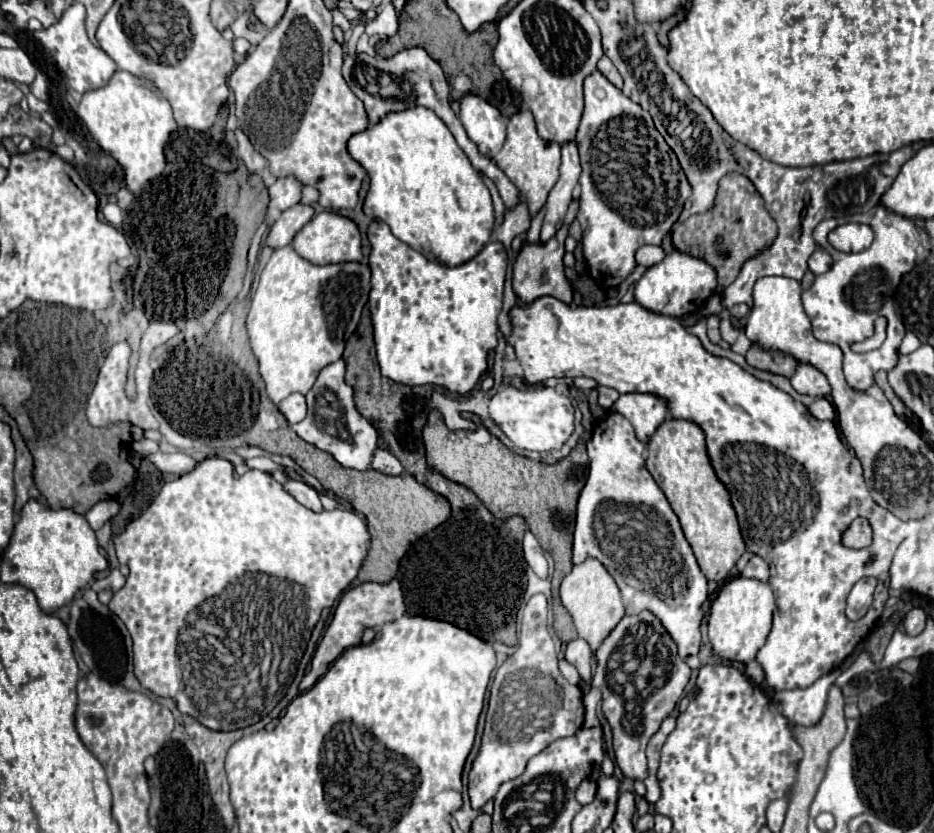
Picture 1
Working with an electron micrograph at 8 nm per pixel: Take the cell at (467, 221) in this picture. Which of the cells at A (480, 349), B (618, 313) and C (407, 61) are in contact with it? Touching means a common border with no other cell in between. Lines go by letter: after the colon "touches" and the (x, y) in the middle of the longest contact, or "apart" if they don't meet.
A: touches (422, 253)
B: apart
C: touches (442, 122)

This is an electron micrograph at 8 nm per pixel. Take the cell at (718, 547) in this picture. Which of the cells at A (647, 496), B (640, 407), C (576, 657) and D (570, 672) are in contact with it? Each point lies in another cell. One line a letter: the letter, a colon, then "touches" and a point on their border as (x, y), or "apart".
A: touches (675, 515)
B: touches (657, 429)
C: apart
D: apart

